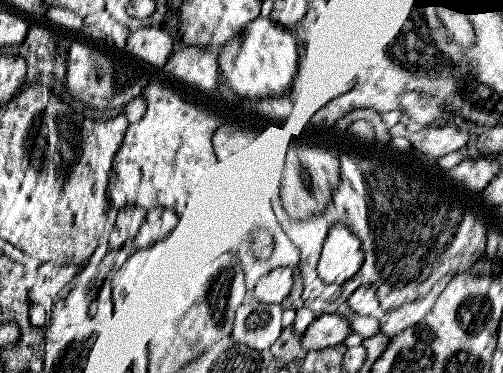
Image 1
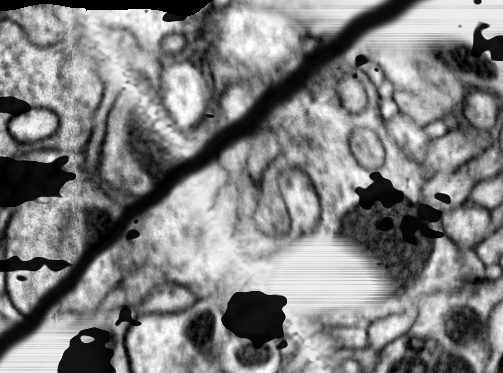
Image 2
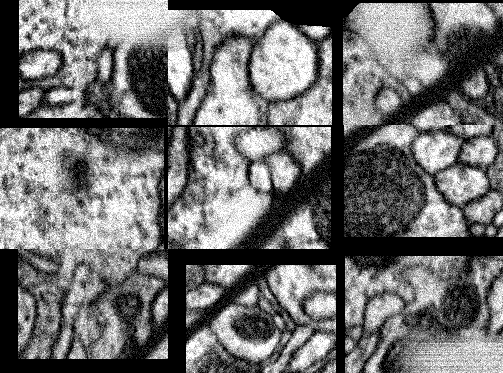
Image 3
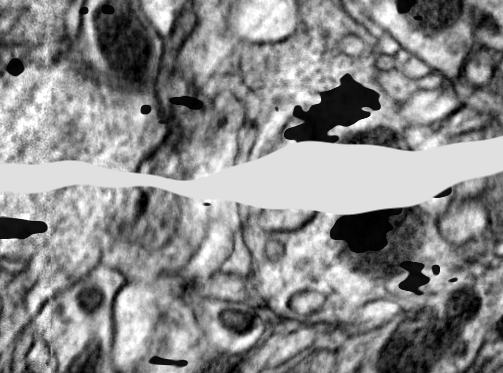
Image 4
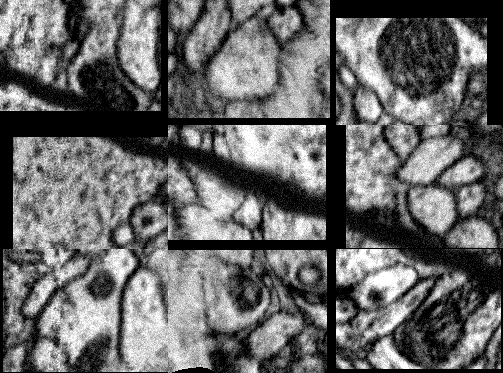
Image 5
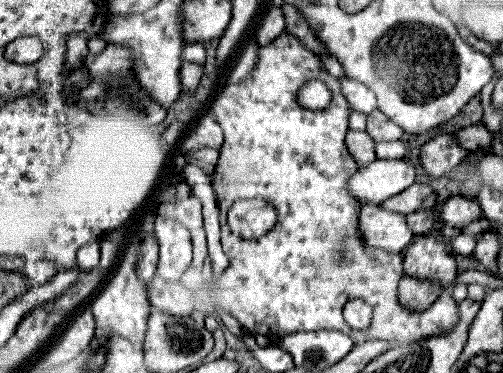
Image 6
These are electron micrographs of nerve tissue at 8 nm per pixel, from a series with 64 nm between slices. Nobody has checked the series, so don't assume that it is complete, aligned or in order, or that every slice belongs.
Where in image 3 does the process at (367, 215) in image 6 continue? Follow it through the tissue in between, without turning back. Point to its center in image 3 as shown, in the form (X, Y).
(435, 151)

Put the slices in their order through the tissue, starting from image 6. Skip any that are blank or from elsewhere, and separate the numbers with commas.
6, 5, 4, 3, 2, 1

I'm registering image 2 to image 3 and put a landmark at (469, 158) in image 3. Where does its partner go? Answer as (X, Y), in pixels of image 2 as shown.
(473, 203)

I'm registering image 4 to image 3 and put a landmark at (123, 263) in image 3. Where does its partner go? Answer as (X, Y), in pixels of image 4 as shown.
(87, 260)

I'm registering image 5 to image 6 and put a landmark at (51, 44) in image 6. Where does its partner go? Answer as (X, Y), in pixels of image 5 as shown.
(29, 51)

